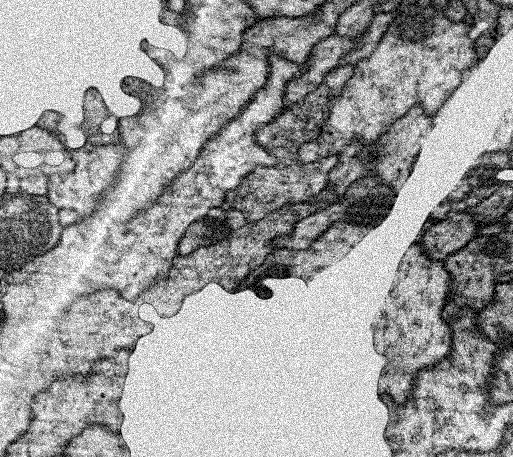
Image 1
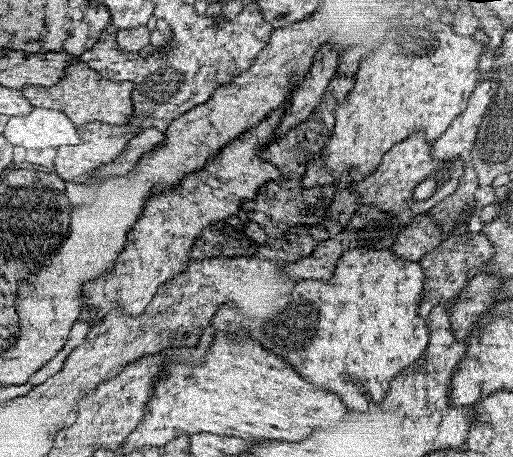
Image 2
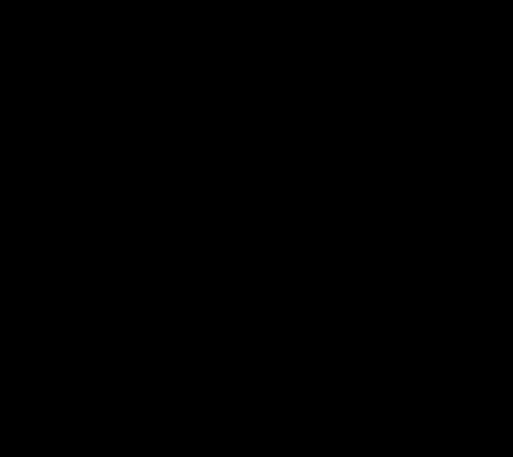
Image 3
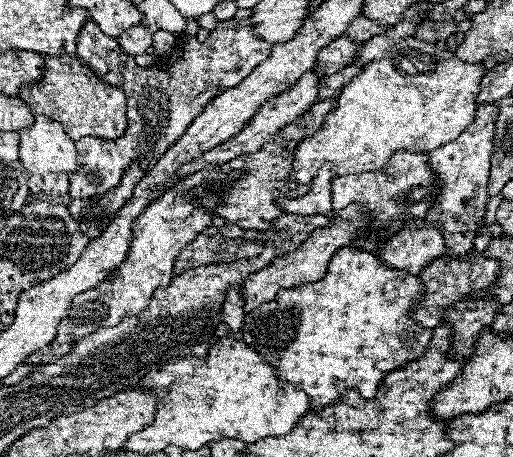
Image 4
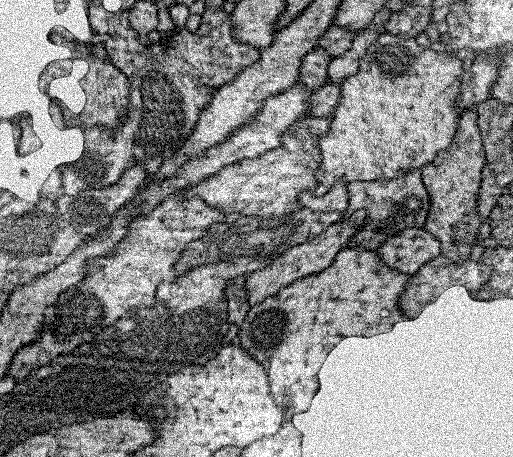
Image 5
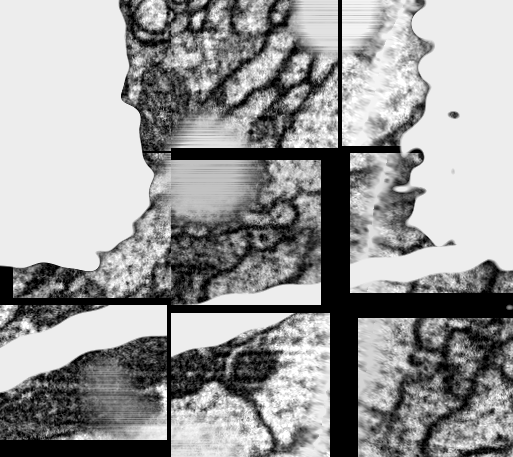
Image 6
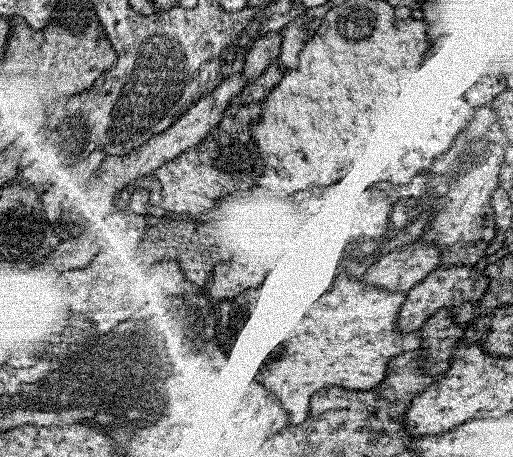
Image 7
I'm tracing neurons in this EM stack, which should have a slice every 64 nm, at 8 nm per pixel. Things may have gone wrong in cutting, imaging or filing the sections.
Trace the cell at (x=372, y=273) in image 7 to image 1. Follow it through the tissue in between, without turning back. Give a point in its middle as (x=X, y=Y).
(x=455, y=232)

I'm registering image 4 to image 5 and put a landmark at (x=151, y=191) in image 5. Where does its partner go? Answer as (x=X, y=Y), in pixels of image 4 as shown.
(x=145, y=194)

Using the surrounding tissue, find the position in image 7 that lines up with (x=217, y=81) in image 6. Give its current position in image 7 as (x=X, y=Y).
(x=208, y=52)

